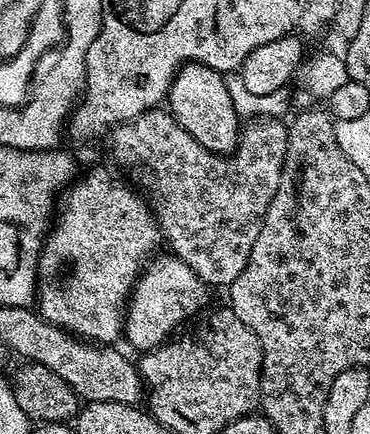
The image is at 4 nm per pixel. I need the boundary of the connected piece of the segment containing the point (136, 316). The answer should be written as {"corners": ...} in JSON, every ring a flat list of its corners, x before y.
{"corners":[[175,255,167,256,155,256,138,274,138,281,130,292,124,318,124,337,137,351,154,349,163,344,175,332,173,329,177,325,184,324,189,317,197,318,207,308,207,284,197,277,196,271,188,263]]}

